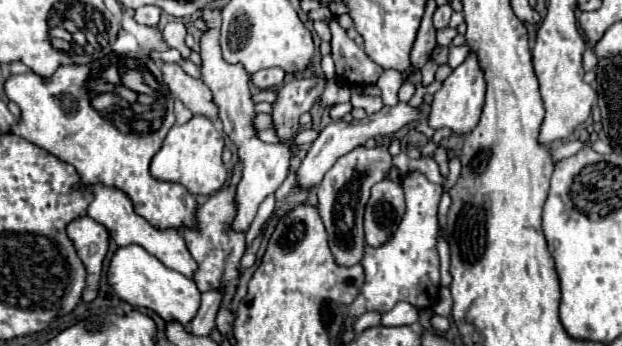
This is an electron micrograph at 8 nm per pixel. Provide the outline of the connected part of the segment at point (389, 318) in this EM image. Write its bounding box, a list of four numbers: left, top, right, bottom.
[382,301,418,327]

